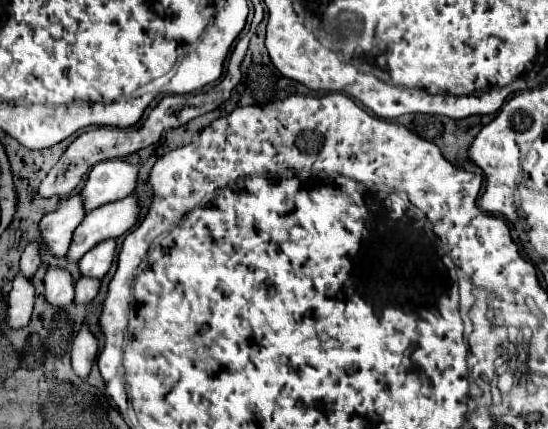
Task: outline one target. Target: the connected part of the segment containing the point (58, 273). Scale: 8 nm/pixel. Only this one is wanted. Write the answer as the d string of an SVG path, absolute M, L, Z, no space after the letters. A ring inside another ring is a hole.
M50 268L44 276L44 298L54 308L66 308L74 300L74 282L68 270Z

